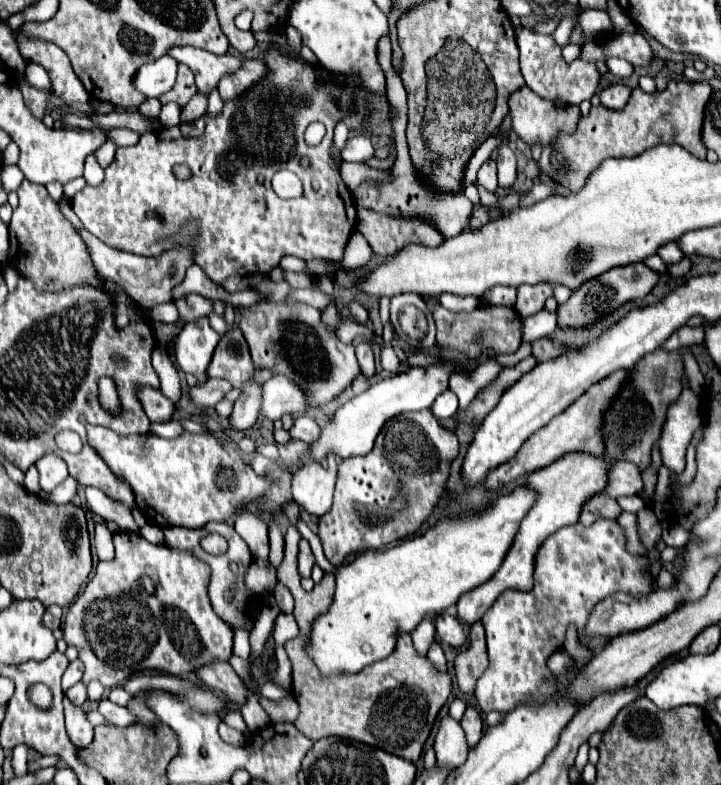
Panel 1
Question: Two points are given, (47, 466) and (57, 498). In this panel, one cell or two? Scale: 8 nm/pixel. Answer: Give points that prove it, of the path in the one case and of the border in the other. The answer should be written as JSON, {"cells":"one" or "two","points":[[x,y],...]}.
{"cells":"two","points":[[49,493],[52,492],[52,490],[54,490],[56,486],[59,486],[62,482],[64,482],[64,480],[68,478],[69,475]]}

